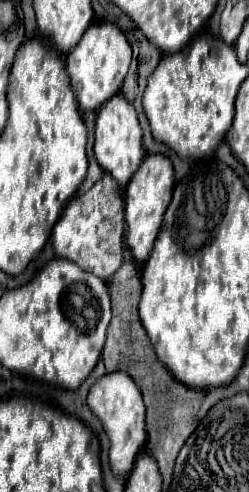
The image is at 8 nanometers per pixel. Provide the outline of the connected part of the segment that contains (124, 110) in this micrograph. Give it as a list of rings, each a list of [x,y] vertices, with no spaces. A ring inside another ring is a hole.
[[[117,94],[117,98],[111,98],[109,102],[105,102],[105,106],[101,106],[101,110],[97,112],[93,150],[95,150],[95,158],[97,158],[99,166],[103,168],[103,172],[111,174],[113,180],[121,188],[125,188],[129,184],[129,180],[141,166],[141,162],[145,158],[145,150],[141,144],[141,126],[139,126],[135,108],[129,106],[129,102],[125,102],[125,98],[121,94]]]

